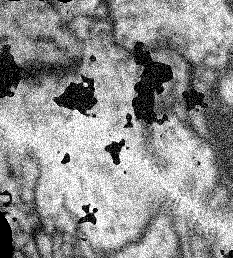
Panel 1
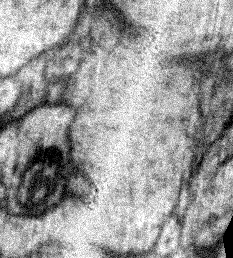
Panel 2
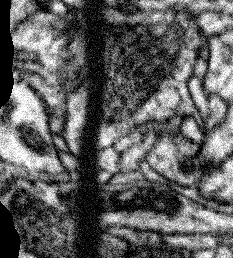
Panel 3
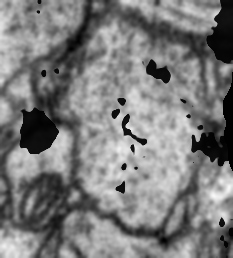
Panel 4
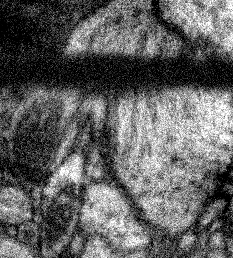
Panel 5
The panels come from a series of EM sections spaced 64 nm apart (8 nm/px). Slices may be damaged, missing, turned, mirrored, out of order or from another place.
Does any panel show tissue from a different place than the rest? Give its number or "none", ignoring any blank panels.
3

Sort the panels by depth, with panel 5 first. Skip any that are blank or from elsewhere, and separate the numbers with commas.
5, 1, 4, 2

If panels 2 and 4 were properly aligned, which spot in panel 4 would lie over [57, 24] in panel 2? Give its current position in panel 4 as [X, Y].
[48, 31]

